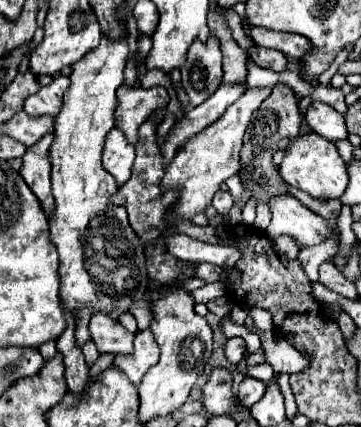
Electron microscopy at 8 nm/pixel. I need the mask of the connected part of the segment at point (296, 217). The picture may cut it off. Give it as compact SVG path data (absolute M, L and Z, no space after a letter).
M272 196L268 200L272 210L272 222L266 232L276 238L280 234L288 234L296 238L300 248L320 244L332 228L326 226L326 220L298 202L294 196Z

